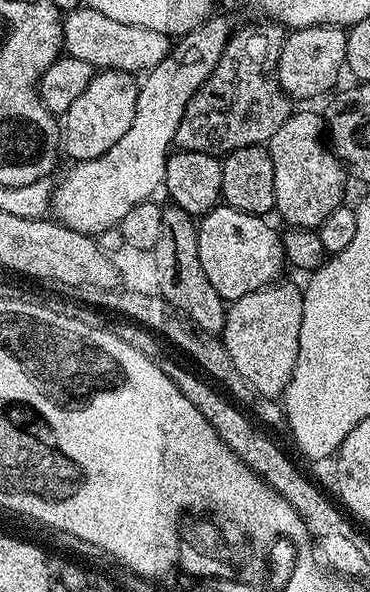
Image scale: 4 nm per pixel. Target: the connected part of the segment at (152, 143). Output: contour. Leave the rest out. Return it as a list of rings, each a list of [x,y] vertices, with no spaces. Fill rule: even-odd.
[[[210,16],[199,27],[180,38],[170,48],[167,59],[144,74],[137,91],[135,119],[131,127],[103,155],[95,159],[76,162],[73,170],[62,179],[51,193],[51,213],[67,228],[90,235],[100,235],[106,229],[116,229],[123,215],[139,203],[150,200],[165,179],[165,159],[173,145],[175,131],[183,119],[187,103],[209,78],[219,63],[225,45],[231,36],[229,21],[225,17]]]

